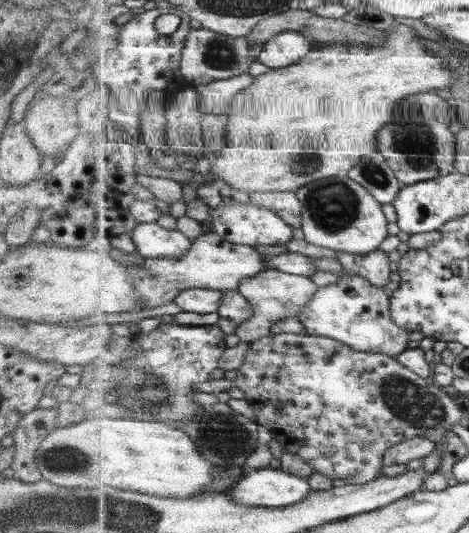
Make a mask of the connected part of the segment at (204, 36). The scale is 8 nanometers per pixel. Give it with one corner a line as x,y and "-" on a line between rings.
192,29
185,40
185,49
181,61
181,72
191,87
199,87
207,83
239,76
250,71
250,65
256,62
250,57
251,44
246,37
230,37
208,29

